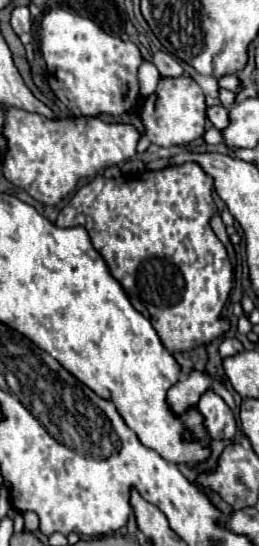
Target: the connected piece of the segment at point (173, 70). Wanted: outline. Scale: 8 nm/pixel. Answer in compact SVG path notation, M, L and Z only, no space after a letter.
M167 51L155 52L153 64L161 72L161 76L181 76L183 74L180 61Z

